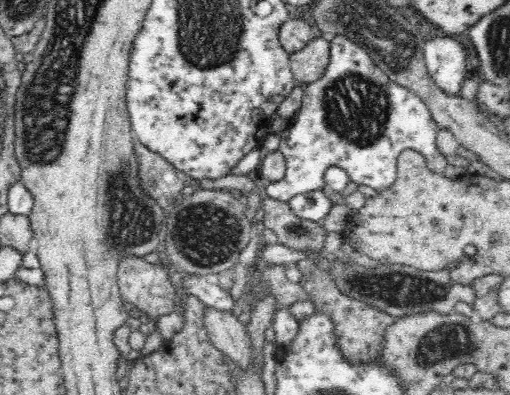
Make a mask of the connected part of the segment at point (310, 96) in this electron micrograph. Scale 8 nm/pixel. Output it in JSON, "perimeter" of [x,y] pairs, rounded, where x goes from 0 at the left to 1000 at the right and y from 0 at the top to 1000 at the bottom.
{"perimeter":[[[673,91],[647,94],[649,159],[622,205],[592,213],[590,273],[563,309],[563,322],[547,342],[547,380],[559,395],[559,448],[539,463],[514,463],[518,496],[561,511],[576,494],[637,481],[635,443],[649,420],[675,428],[692,461],[720,468],[735,484],[763,476],[776,456],[776,403],[790,380],[822,385],[837,410],[837,423],[855,441],[869,441],[876,423],[876,397],[857,372],[857,316],[845,278],[833,258],[802,225],[767,205],[725,144],[720,129]]]}

